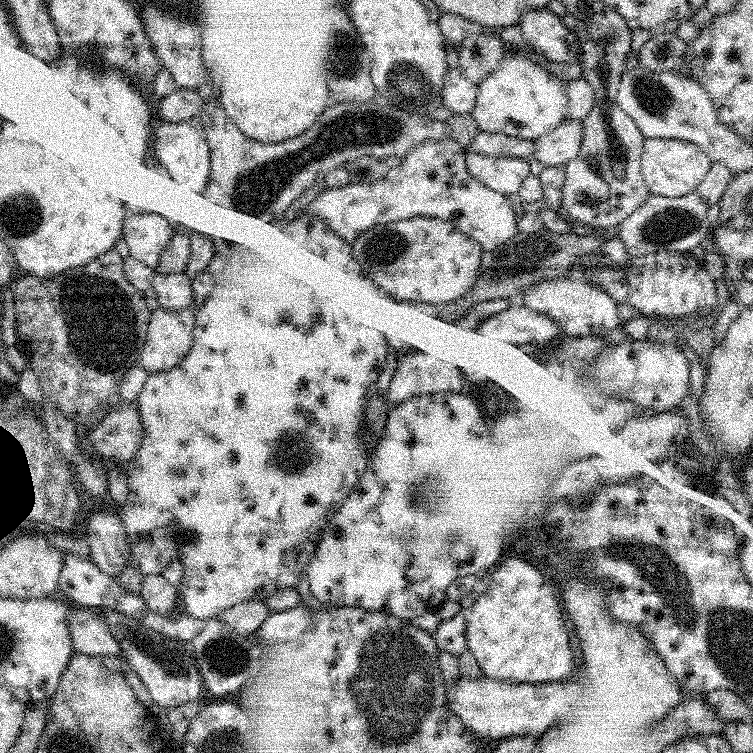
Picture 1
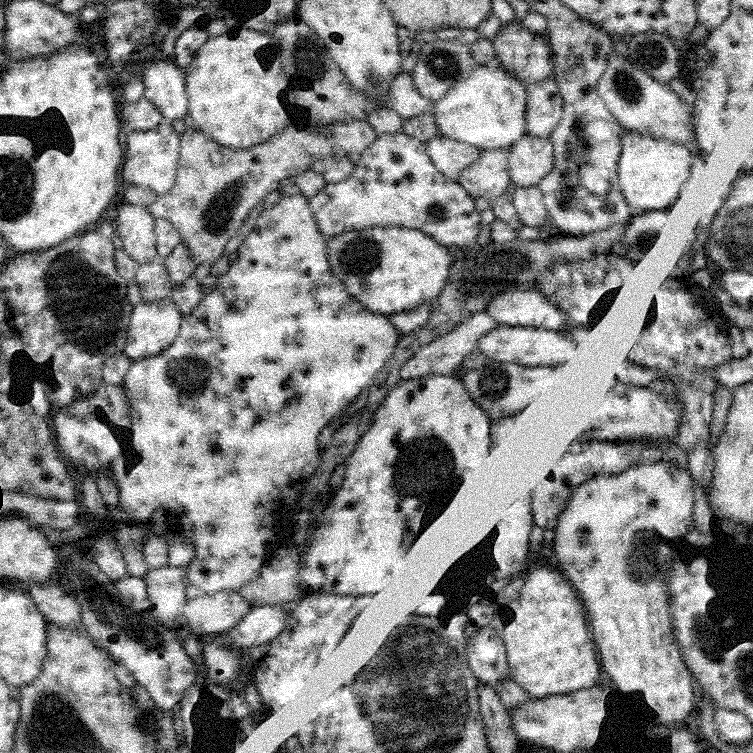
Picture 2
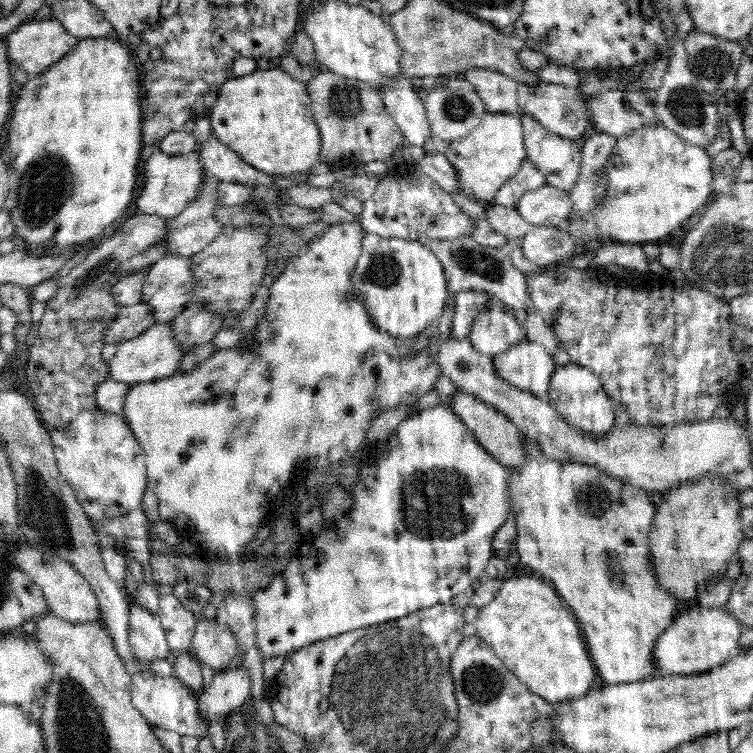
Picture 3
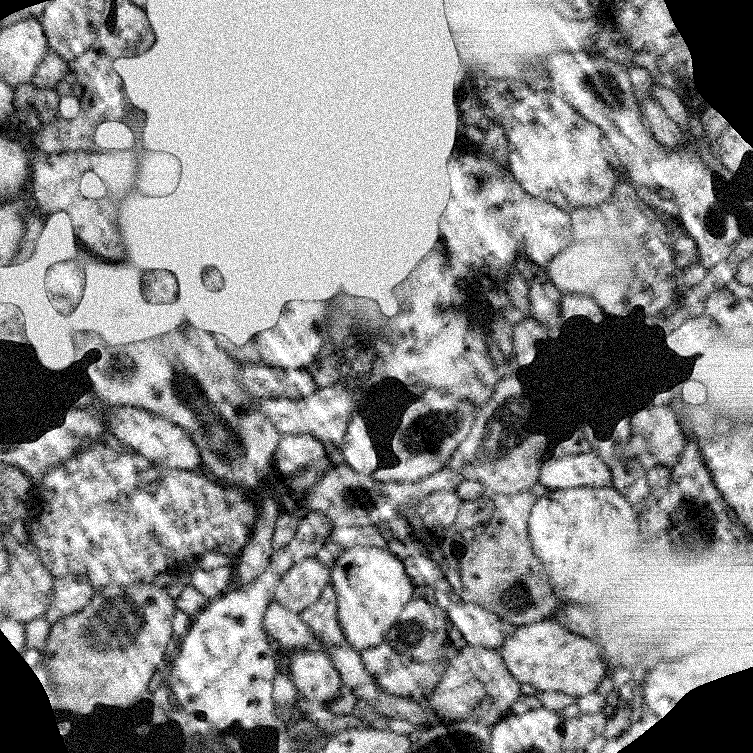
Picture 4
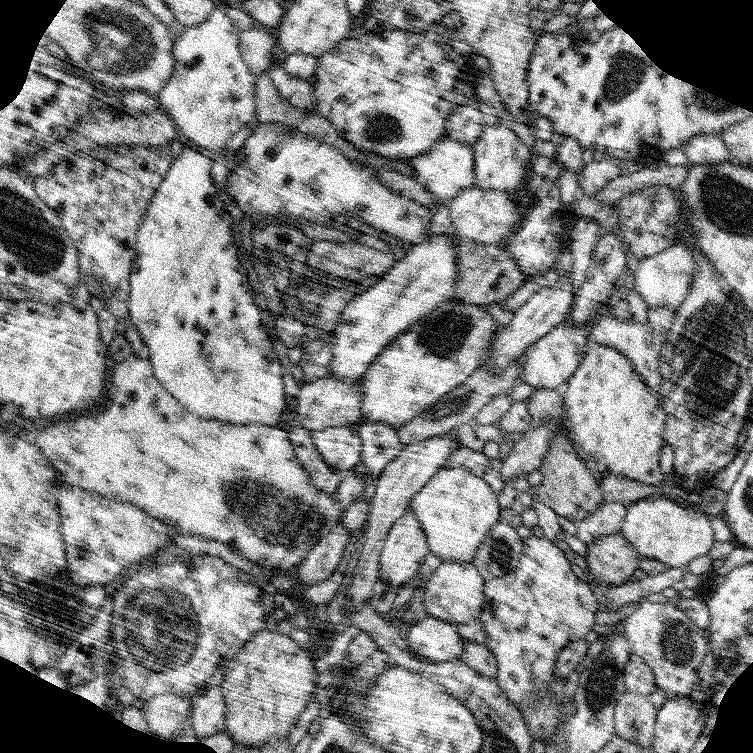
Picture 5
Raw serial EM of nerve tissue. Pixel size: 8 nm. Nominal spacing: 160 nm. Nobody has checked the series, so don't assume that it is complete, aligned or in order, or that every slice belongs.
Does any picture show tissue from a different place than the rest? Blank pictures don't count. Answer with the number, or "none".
none

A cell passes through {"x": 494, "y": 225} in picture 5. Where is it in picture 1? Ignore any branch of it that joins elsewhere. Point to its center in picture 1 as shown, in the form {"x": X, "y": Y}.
{"x": 146, "y": 235}

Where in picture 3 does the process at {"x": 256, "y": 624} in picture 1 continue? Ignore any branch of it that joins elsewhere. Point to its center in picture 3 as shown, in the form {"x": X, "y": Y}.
{"x": 216, "y": 644}

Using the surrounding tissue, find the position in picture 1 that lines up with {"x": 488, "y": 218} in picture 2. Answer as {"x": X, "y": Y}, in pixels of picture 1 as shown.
{"x": 514, "y": 219}

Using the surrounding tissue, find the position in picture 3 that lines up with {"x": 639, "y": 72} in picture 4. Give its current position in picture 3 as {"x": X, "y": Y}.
{"x": 1, "y": 516}

